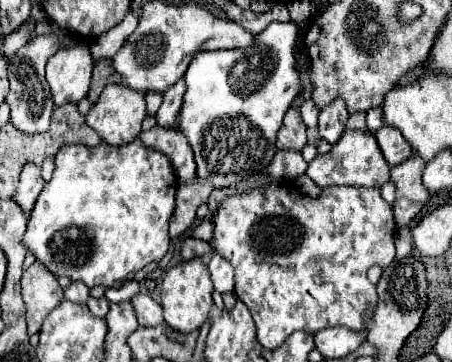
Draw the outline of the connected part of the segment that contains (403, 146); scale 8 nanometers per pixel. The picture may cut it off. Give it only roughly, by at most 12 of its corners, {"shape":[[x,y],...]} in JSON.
{"shape":[[392,126],[374,136],[388,166],[412,156],[412,148]]}

